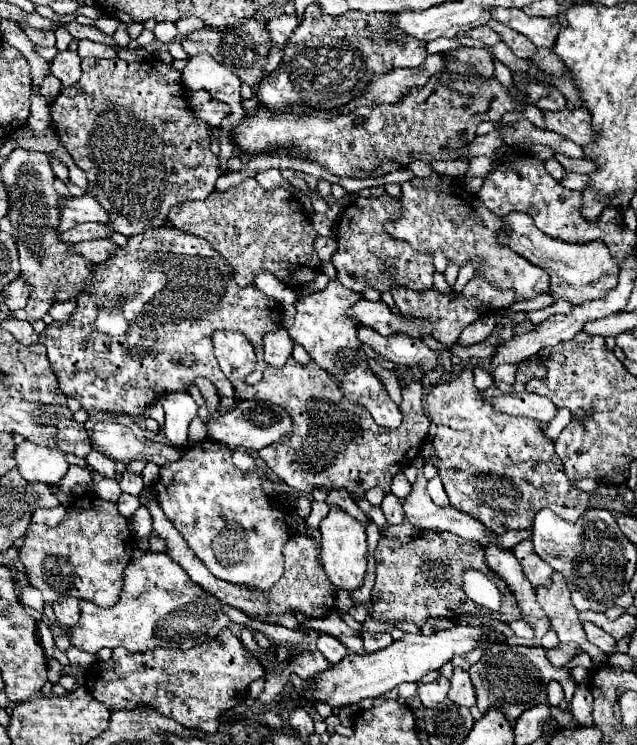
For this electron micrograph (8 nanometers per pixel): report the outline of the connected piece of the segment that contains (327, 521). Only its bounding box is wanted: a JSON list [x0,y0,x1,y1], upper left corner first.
[319,508,367,592]

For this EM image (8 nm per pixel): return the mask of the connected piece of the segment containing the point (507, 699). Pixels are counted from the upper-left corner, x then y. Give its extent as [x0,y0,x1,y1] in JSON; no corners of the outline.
[471,644,575,724]

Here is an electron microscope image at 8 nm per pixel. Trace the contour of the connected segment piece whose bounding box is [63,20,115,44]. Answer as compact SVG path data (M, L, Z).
M67 22L67 24L63 24L63 28L75 38L75 40L95 40L95 42L105 42L105 44L115 44L115 40L113 40L113 36L107 36L107 34L103 34L101 30L97 30L97 28L93 28L93 26L81 26L79 22Z

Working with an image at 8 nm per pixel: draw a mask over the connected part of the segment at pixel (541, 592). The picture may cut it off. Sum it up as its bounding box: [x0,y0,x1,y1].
[537,572,607,664]

